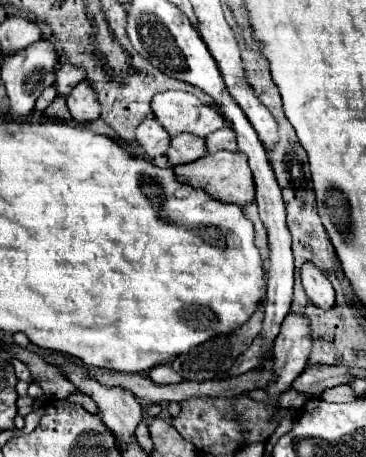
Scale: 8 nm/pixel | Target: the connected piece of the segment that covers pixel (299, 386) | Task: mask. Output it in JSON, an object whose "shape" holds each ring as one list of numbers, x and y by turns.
{"shape":[[305,368,293,388,307,398,319,398,323,390,341,384,341,368]]}

